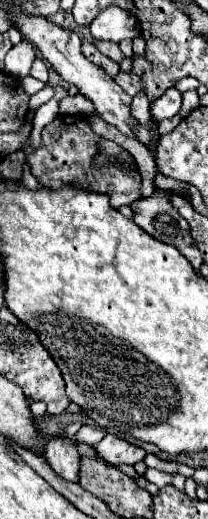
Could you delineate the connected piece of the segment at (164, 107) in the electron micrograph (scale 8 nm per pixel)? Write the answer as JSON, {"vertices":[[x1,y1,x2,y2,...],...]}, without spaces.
{"vertices":[[173,87,165,91,157,101,151,103,151,117,155,121,163,121,163,119,177,115,179,109,181,109,181,93]]}

